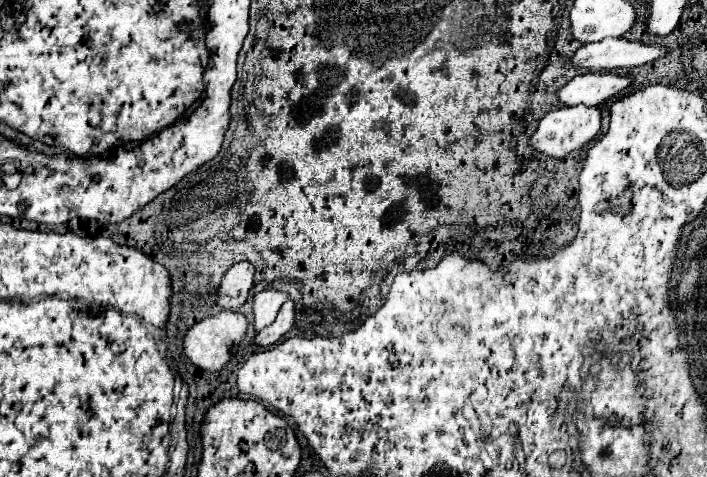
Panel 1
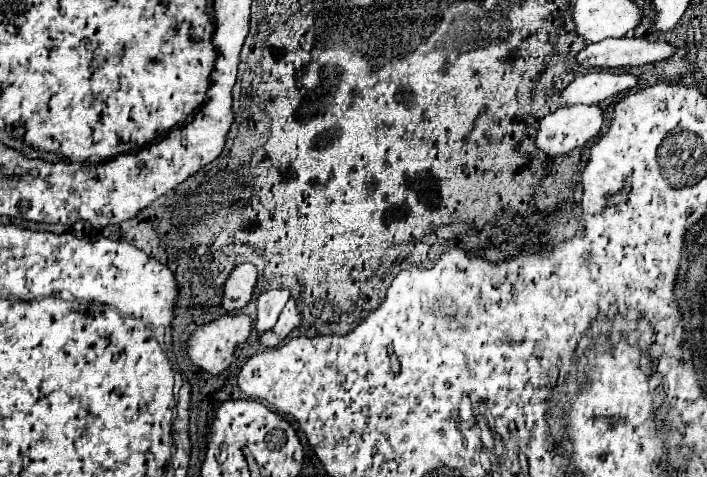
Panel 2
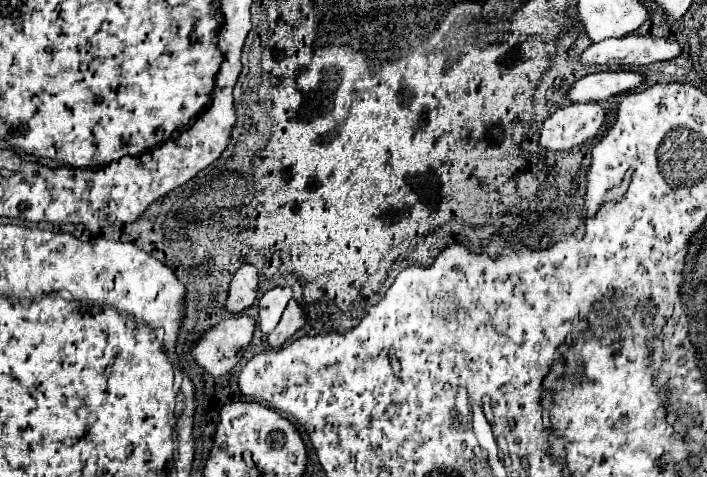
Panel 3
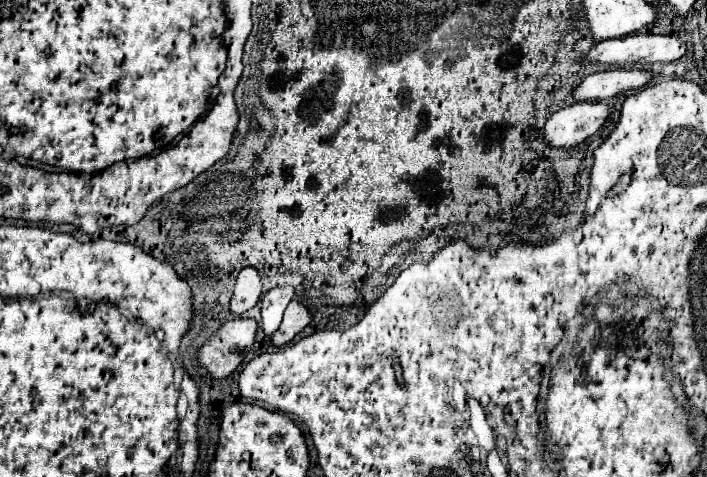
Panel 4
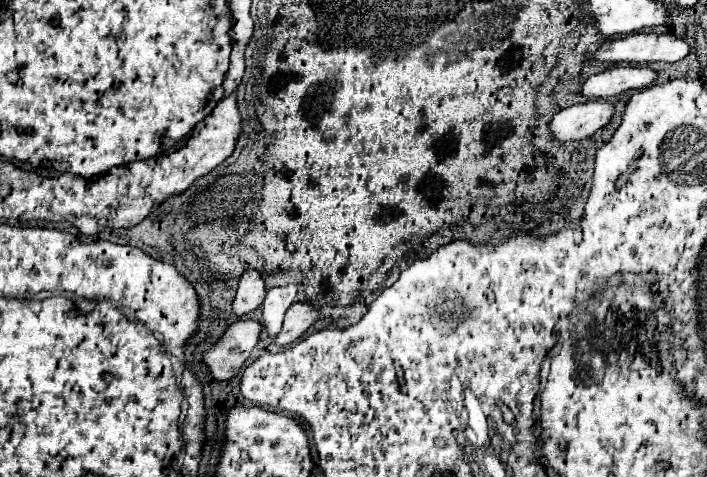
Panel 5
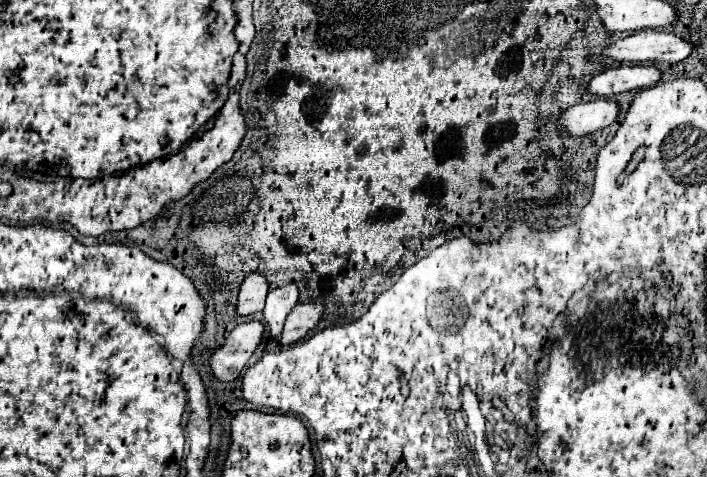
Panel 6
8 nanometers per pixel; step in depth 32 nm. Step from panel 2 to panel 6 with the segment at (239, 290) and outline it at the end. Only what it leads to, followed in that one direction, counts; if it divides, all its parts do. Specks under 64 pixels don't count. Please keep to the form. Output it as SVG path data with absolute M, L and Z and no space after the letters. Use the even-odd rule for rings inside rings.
M250 272L242 280L242 286L240 286L240 292L238 292L238 302L236 302L236 312L240 316L248 316L248 314L262 310L266 294L268 294L266 278L258 272Z

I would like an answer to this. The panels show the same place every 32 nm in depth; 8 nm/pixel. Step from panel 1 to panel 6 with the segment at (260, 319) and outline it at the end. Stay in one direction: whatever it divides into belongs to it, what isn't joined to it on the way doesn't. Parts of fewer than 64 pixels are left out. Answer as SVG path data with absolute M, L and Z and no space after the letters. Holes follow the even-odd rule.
M286 284L286 286L274 288L268 292L266 306L264 306L264 320L266 320L266 326L272 336L280 338L284 320L286 320L290 308L294 308L296 304L298 304L296 284Z

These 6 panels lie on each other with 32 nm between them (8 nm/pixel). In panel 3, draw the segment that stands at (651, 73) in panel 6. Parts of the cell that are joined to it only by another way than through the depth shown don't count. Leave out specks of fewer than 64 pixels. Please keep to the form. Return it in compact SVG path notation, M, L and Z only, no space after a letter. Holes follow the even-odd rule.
M594 72L586 74L580 80L576 80L568 92L566 98L574 102L602 102L608 100L610 96L628 92L638 88L644 82L644 76L636 72Z

